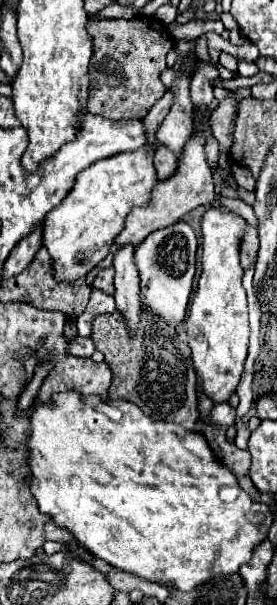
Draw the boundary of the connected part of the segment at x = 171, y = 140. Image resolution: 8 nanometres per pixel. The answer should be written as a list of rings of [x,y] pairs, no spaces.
[[[181,77],[171,85],[171,89],[175,89],[175,105],[159,125],[155,137],[159,143],[165,143],[165,147],[169,147],[177,159],[181,159],[185,143],[193,135],[191,131],[195,117],[195,109],[189,99],[189,77]]]

